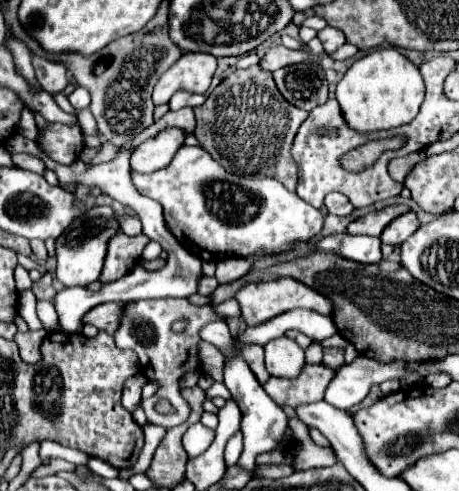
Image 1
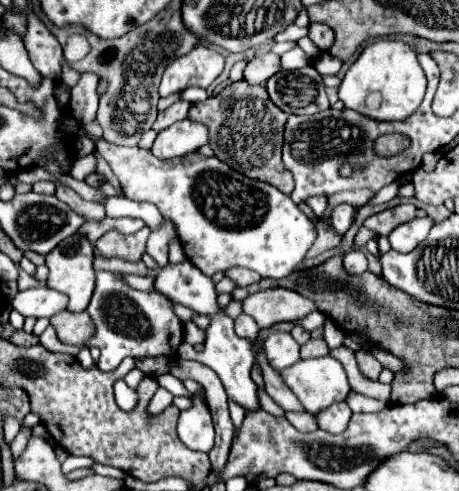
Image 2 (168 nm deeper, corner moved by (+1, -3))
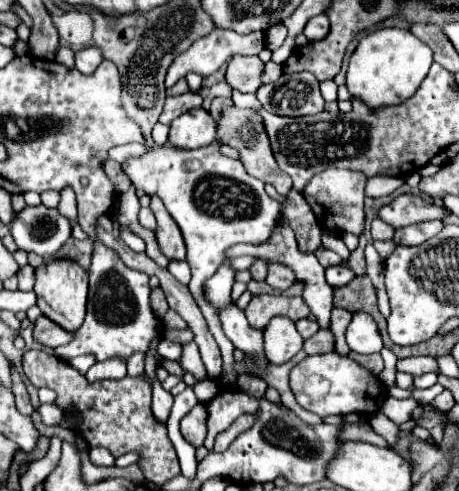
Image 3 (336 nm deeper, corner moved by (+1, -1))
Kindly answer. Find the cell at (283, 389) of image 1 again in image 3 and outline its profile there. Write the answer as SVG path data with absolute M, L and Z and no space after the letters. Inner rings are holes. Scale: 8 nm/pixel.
M338 352L306 356L290 372L290 390L304 410L310 410L322 418L330 414L352 414L352 412L372 416L382 408L384 400L388 398L386 386L368 368L360 366L348 356L340 356Z

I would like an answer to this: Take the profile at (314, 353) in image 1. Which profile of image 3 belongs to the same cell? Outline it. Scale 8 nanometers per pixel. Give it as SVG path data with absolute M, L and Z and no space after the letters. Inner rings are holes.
M330 328L318 330L312 338L304 340L304 352L306 354L326 354L334 350L334 334Z

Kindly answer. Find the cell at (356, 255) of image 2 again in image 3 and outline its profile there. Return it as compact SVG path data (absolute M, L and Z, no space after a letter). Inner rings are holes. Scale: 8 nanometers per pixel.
M338 264L338 266L326 268L326 282L328 282L332 288L336 288L336 286L346 286L352 278L354 278L354 272L352 272L346 264Z

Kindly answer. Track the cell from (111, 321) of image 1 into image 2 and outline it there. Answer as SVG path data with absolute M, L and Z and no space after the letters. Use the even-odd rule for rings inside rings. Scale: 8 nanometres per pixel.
M88 310L84 312L60 312L60 316L54 316L50 320L50 324L56 328L58 332L58 338L64 342L64 344L84 344L92 338L94 334L94 322L88 314Z

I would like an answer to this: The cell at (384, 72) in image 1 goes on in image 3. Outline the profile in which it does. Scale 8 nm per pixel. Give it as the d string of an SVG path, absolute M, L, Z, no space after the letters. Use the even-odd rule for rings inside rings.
M378 28L360 38L350 56L346 86L354 98L364 100L372 108L392 106L408 100L432 66L432 50L404 28Z

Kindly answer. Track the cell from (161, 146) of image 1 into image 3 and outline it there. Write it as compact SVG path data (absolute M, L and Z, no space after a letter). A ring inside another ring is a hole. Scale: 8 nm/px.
M192 108L170 124L168 140L184 150L208 146L214 138L216 138L216 122L204 108Z

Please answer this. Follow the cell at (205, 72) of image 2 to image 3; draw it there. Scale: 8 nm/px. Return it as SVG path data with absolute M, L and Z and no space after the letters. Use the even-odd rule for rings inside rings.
M214 26L214 30L204 36L204 38L198 38L188 50L184 50L180 56L174 58L174 62L170 64L168 68L168 74L166 74L166 88L174 86L180 78L184 78L188 72L198 72L200 76L210 76L214 74L230 56L234 54L241 54L244 56L252 56L252 54L260 54L260 50L264 48L264 32L252 32L252 34L236 34L234 30L226 30L226 28L218 28Z

